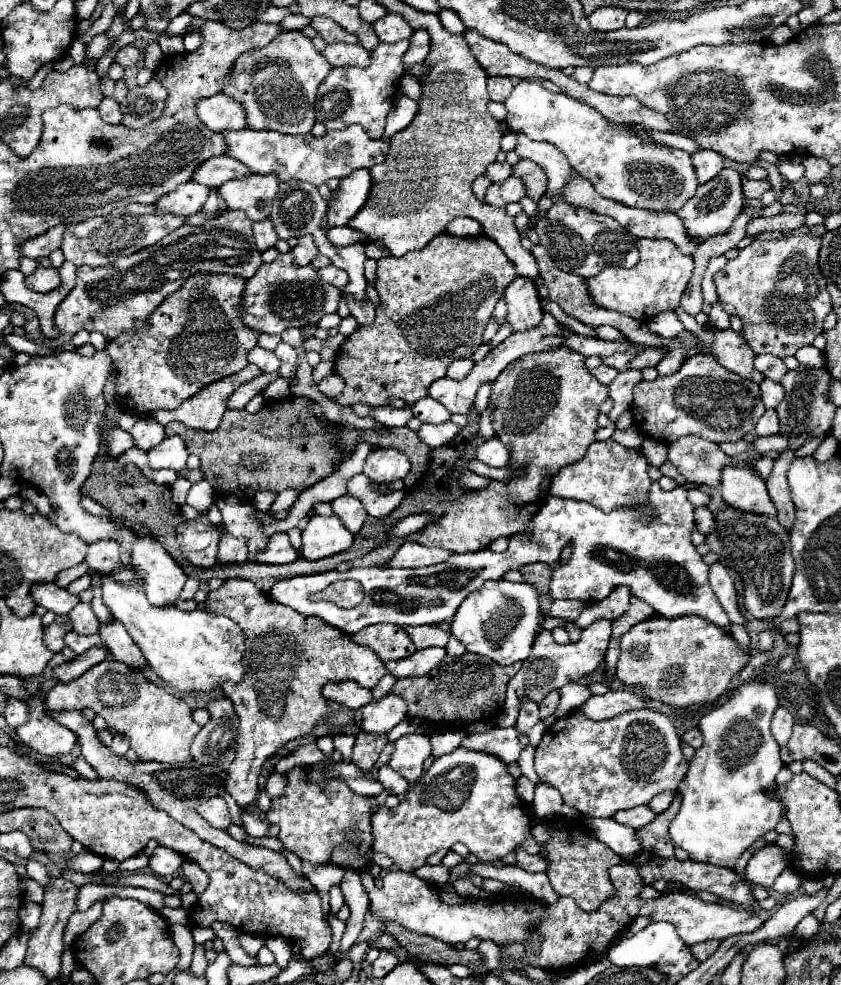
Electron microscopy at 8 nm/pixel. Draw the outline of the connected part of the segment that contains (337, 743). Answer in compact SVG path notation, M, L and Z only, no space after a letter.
M347 734L333 737L334 748L342 754L342 760L344 762L350 762L352 760L354 737L353 735Z

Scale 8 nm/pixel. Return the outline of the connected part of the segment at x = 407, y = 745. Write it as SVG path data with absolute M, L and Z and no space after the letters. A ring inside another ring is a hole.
M413 733L413 735L403 735L395 741L395 751L391 755L391 761L395 761L395 765L399 763L405 765L405 771L401 767L397 767L397 771L403 777L407 777L409 783L413 785L423 775L423 763L429 755L431 755L429 735Z

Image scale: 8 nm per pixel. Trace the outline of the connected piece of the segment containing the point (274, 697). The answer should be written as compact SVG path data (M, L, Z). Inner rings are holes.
M227 579L219 589L209 591L205 601L205 611L209 615L225 615L231 617L245 631L245 679L241 683L223 683L221 691L235 705L239 715L239 735L237 735L237 757L227 769L227 793L241 805L247 807L257 799L259 793L259 773L263 763L285 743L311 735L321 719L331 719L335 713L331 709L329 699L323 695L325 683L351 679L365 689L375 689L379 679L387 673L385 665L369 647L361 647L353 643L351 635L345 631L337 631L337 627L325 623L323 619L301 615L291 607L285 607L273 601L267 593L255 587L253 581L245 579Z

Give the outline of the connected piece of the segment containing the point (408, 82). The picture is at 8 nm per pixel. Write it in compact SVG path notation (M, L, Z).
M403 75L403 77L399 79L399 87L401 87L401 91L403 91L407 97L411 97L411 99L415 99L415 101L421 97L421 87L419 87L417 79L409 79L409 75Z

